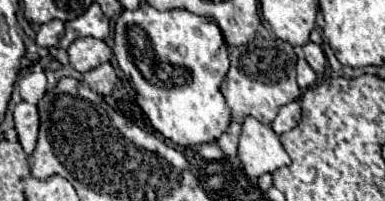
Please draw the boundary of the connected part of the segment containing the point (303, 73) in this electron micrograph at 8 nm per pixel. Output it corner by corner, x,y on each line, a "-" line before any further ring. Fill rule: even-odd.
296,47
296,55
298,55
298,63
296,63
296,71
298,71
298,85
300,85
300,89
304,91
304,89
308,89
308,87
312,87
312,85
316,83
316,75
314,75
314,71
310,69
310,65
306,63
304,53
302,53
302,49
300,49
300,47

